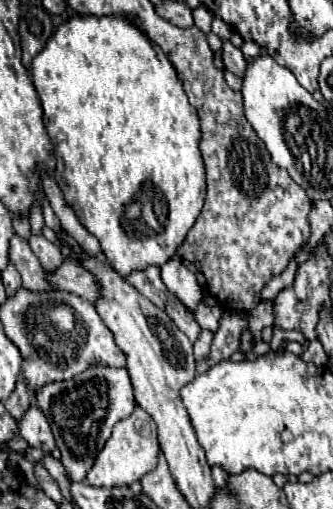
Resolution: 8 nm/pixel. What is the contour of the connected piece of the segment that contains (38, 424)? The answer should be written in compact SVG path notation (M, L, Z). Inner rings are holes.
M37 405L29 407L29 411L19 421L19 429L21 429L21 437L31 447L41 449L43 453L51 453L55 449L55 439L53 439L49 421Z

